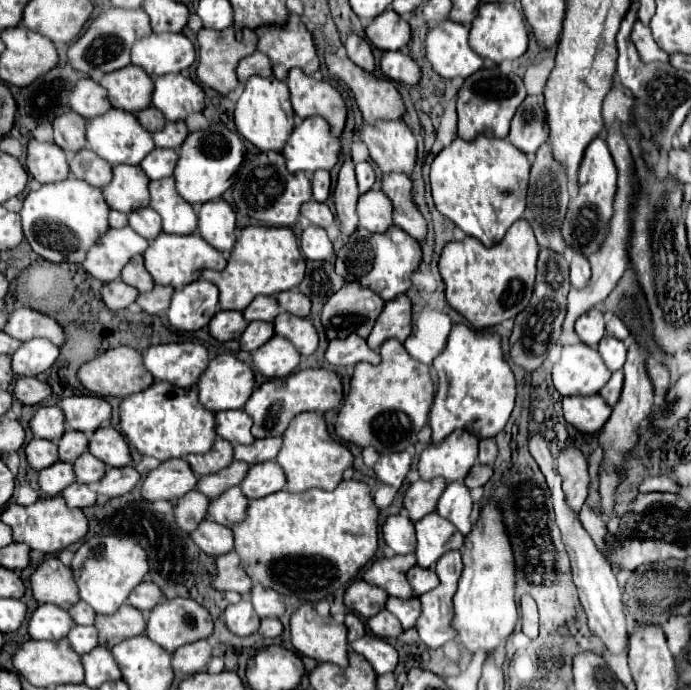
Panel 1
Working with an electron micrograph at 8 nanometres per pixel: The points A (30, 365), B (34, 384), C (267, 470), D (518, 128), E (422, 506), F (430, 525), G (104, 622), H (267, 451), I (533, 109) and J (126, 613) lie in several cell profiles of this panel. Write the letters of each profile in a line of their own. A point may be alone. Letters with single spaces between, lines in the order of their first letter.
A
B
C
D I
E
F
G J
H

